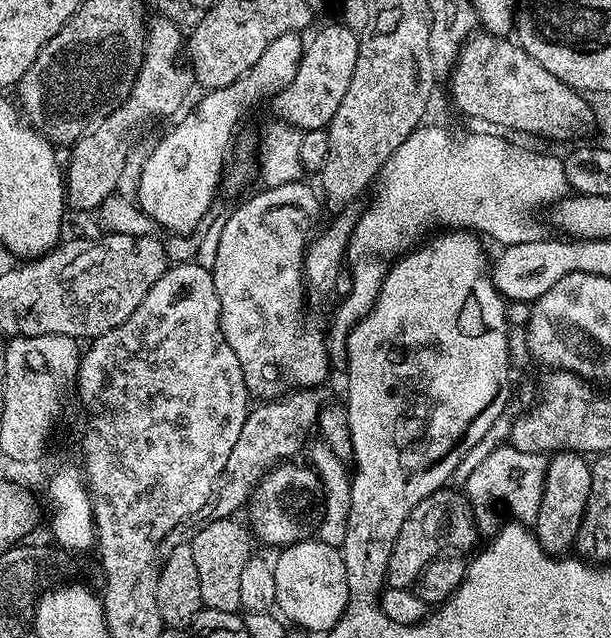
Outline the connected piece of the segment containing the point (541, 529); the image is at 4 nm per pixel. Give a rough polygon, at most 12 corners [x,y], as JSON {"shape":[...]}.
{"shape":[[574,450],[547,458],[540,548],[563,556],[589,500],[591,462]]}

